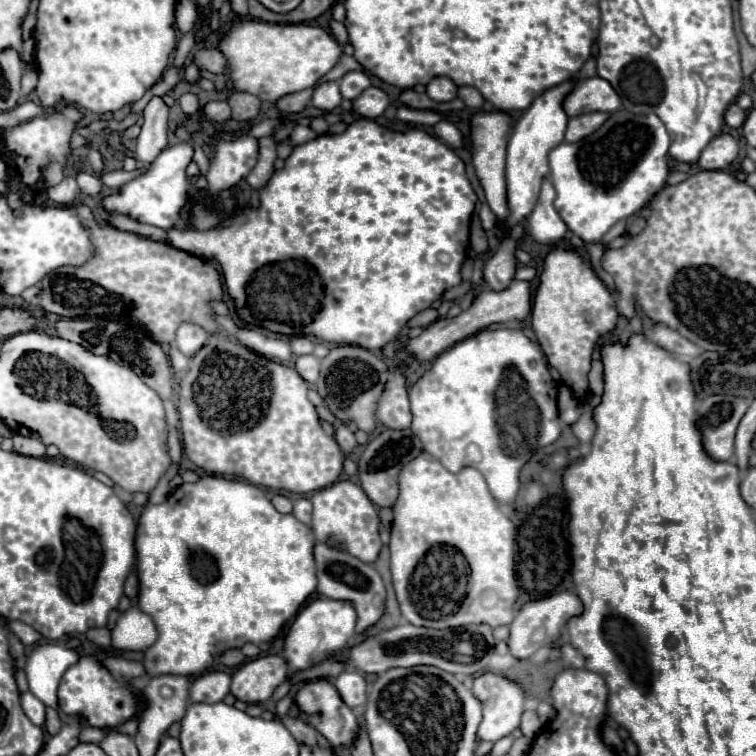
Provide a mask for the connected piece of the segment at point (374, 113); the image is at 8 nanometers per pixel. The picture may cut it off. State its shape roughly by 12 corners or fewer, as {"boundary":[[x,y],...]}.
{"boundary":[[370,86],[354,100],[354,110],[374,120],[390,104],[388,94]]}

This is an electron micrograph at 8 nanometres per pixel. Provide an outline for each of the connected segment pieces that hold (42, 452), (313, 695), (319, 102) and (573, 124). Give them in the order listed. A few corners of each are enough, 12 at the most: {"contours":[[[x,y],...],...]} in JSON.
{"contours":[[[14,434],[14,452],[46,456],[46,446],[36,438]],[[318,678],[296,692],[300,712],[332,746],[352,746],[352,708]],[[338,82],[320,84],[312,104],[332,112],[342,102]],[[608,112],[570,118],[564,140],[578,142],[606,122]]]}

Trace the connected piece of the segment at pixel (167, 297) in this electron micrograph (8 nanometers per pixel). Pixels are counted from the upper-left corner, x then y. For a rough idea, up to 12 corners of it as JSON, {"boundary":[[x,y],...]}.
{"boundary":[[96,226],[94,256],[42,280],[62,318],[130,316],[156,342],[214,334],[210,262]]}

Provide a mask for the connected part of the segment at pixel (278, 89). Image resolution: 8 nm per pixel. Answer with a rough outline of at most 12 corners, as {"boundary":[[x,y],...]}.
{"boundary":[[236,22],[218,44],[234,90],[276,102],[342,56],[308,23]]}

